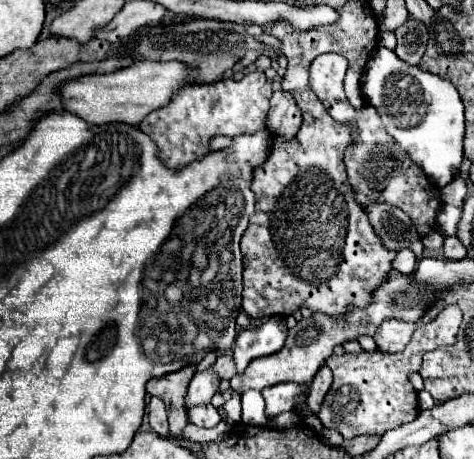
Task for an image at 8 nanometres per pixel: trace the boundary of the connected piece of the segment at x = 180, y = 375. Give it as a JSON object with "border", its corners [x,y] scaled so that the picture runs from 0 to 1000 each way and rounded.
{"border":[[[395,795],[369,813],[352,813],[310,834],[310,856],[331,861],[352,882],[361,952],[373,952],[386,939],[386,930],[399,922],[390,891],[390,861],[411,804],[416,804],[411,795]]]}

